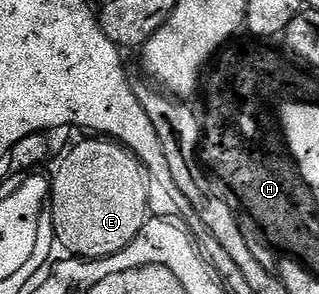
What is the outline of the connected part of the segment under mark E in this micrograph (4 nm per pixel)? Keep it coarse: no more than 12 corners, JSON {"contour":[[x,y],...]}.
{"contour":[[82,145],[56,185],[74,251],[127,254],[146,216],[141,162]]}

